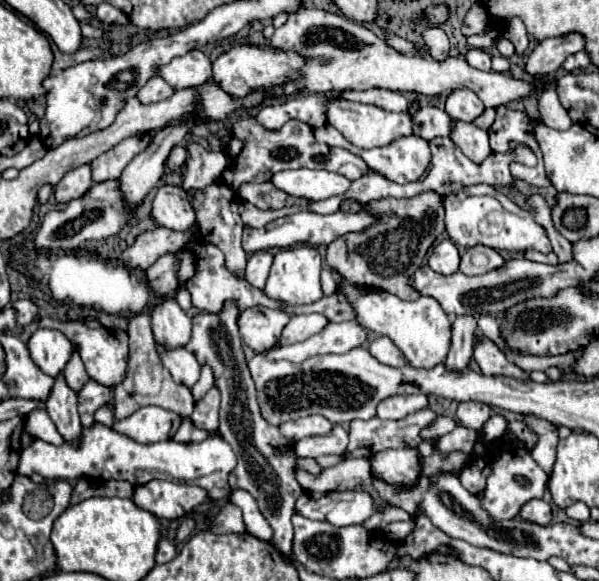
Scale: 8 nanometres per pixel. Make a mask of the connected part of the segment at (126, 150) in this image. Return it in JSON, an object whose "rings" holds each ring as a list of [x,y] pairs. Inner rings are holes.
{"rings":[[[137,134],[137,136],[125,138],[123,142],[113,146],[111,150],[97,156],[97,160],[91,162],[93,180],[103,182],[109,178],[119,178],[121,172],[125,170],[125,166],[129,164],[129,160],[133,160],[133,156],[137,156],[137,152],[147,148],[149,140],[151,140],[149,134]]]}

